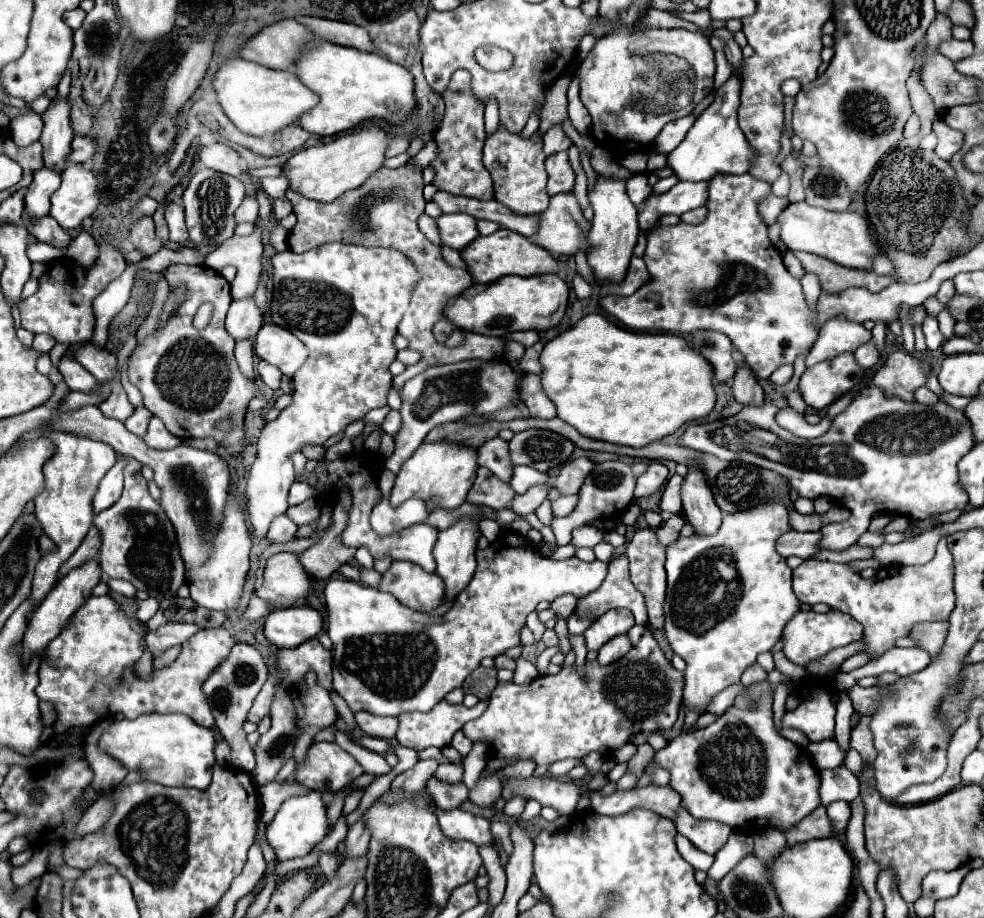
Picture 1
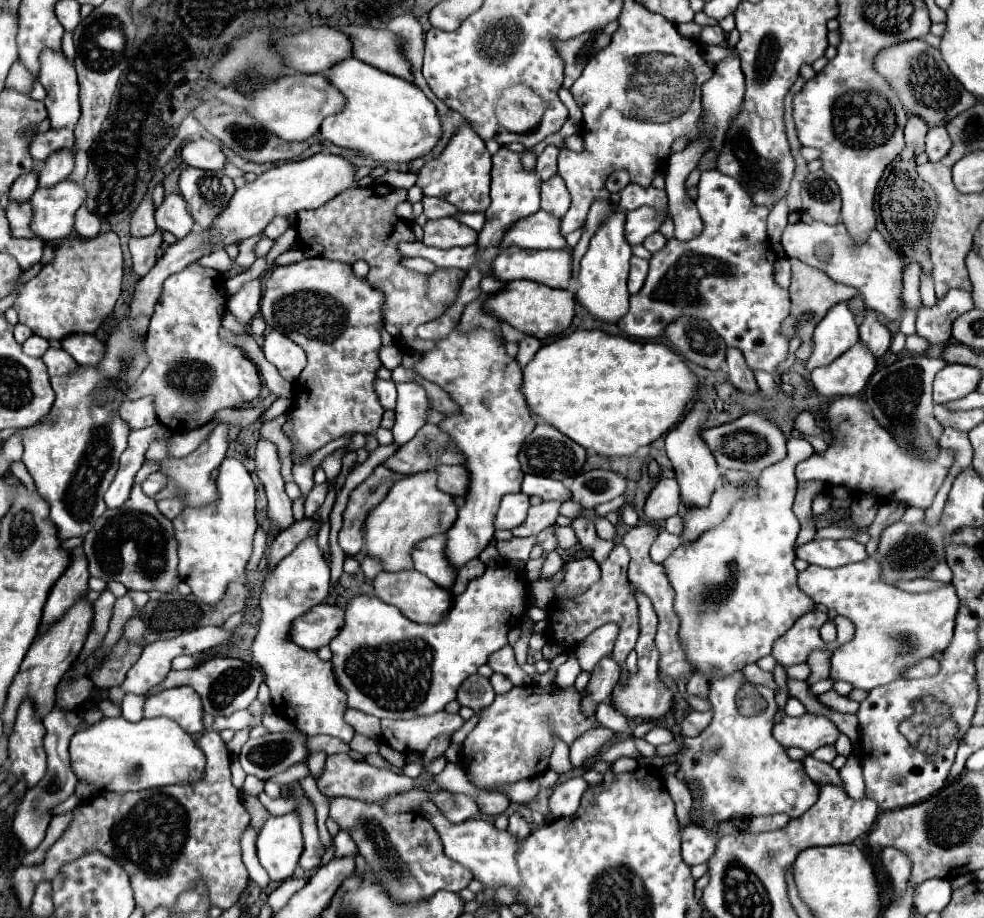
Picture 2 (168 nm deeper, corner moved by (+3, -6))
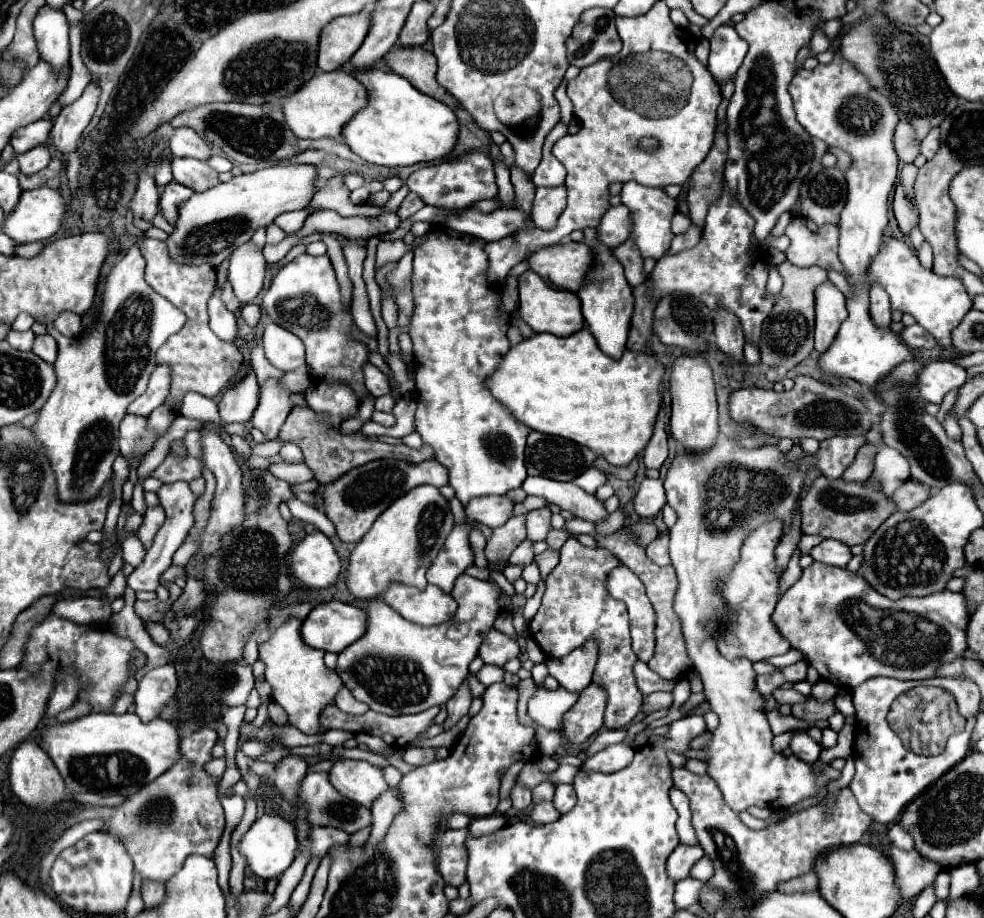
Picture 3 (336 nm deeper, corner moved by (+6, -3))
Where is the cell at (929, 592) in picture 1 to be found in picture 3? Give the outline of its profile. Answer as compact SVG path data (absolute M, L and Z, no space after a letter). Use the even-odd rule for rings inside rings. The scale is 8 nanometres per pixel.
M818 561L802 569L800 579L778 601L772 619L780 633L792 643L792 647L802 649L822 679L852 689L878 675L894 679L928 679L934 677L936 667L962 657L966 651L968 611L962 593L946 589L926 597L906 595L894 601L870 587L860 571L830 567Z

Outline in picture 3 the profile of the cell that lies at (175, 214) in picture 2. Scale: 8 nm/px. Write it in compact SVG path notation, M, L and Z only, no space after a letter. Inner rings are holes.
M172 181L168 183L164 189L162 189L162 195L160 195L160 211L162 215L166 217L166 221L170 225L176 225L178 221L178 205L188 201L190 197L194 195L194 191L188 191L188 187Z

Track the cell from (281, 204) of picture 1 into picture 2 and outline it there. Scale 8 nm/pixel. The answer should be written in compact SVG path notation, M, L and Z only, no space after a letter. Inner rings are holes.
M273 218L273 222L265 228L265 236L267 238L271 238L271 240L277 240L285 230L289 228L289 222L287 222L287 218Z

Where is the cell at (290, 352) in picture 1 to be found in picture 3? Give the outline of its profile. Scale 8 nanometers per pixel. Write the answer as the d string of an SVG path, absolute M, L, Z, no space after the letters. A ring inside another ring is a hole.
M268 323L264 329L264 353L266 359L284 373L304 365L304 345L300 339L276 323Z

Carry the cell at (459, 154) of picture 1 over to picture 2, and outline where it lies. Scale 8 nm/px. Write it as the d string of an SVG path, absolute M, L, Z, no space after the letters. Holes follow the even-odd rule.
M471 126L459 128L457 134L451 138L449 146L441 152L441 156L427 162L417 176L417 186L421 188L421 192L425 196L441 198L441 200L457 206L459 212L485 212L489 208L489 184L491 184L491 154L485 148L485 142L479 138L479 134Z

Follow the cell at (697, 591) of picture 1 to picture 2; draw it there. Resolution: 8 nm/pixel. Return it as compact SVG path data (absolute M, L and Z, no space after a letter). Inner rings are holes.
M789 438L787 456L783 458L783 462L777 462L775 466L769 466L761 472L757 498L739 500L731 516L721 526L705 532L695 542L681 544L663 562L671 586L677 594L675 612L681 618L679 636L683 638L687 658L695 664L695 670L703 672L707 678L711 678L713 672L721 676L733 674L737 670L743 670L747 664L753 664L759 658L771 654L775 640L781 638L799 616L813 610L815 606L813 600L805 596L797 586L797 570L793 566L793 544L801 526L791 510L797 490L795 466L807 460L813 452L815 450L807 440Z

